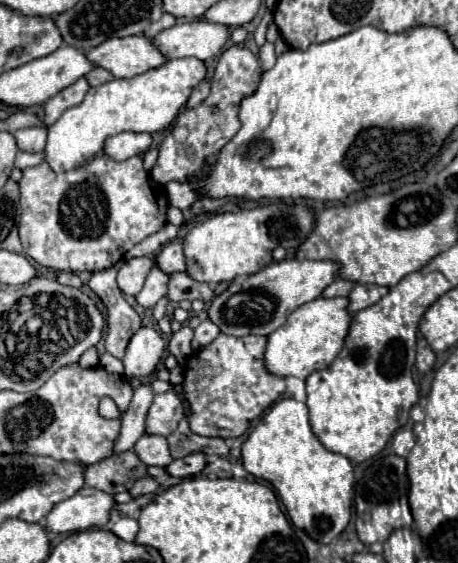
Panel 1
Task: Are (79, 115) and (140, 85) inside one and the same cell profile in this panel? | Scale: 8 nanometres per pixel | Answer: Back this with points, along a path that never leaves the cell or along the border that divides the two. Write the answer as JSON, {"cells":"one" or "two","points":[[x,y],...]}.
{"cells":"one","points":[[116,100]]}

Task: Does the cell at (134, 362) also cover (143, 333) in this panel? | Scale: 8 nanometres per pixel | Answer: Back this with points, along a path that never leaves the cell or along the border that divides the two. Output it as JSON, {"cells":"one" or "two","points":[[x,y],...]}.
{"cells":"one","points":[[139,348]]}

